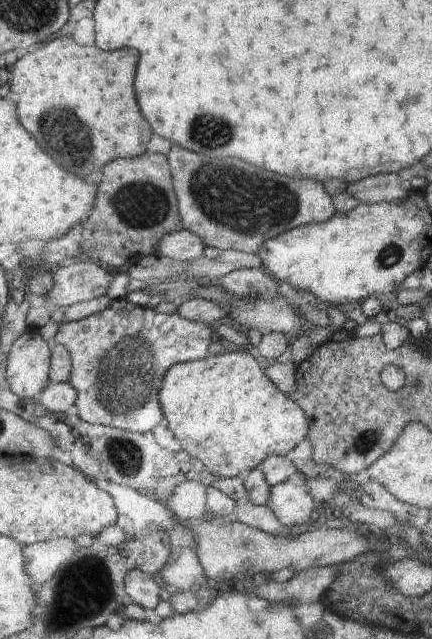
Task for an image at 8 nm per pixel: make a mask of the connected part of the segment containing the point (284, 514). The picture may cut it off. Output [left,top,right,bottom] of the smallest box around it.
[268,478,317,526]

